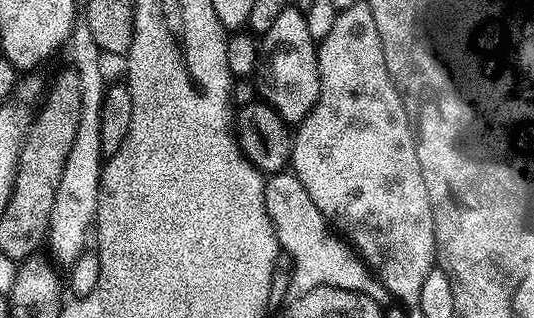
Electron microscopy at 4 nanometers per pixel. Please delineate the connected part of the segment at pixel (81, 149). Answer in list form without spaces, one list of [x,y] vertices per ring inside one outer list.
[[[84,18],[78,19],[74,23],[73,33],[64,45],[63,52],[69,55],[68,63],[77,71],[79,86],[81,87],[81,113],[79,114],[79,130],[75,130],[75,142],[71,142],[71,154],[67,154],[67,162],[63,166],[63,178],[59,182],[59,190],[55,194],[55,206],[51,210],[51,218],[49,219],[47,246],[53,250],[58,265],[68,266],[75,263],[81,252],[86,251],[85,239],[88,236],[90,239],[91,229],[94,227],[97,215],[97,195],[101,185],[101,170],[103,167],[101,148],[98,146],[99,114],[101,113],[101,103],[105,97],[107,80],[101,77],[101,59],[103,59],[101,47],[95,42],[95,38],[91,35],[91,26],[87,26]]]

